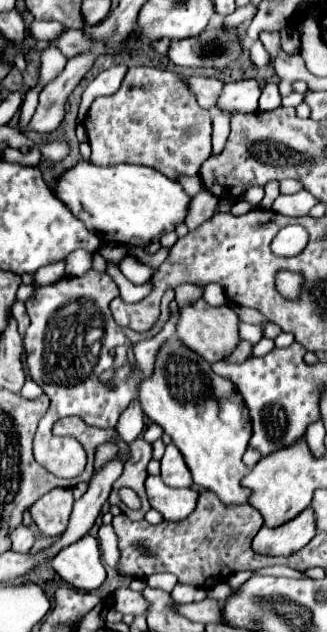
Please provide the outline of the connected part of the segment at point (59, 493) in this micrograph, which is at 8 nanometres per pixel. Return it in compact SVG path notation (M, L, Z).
M52 489L30 507L32 521L43 535L60 536L68 527L72 503L72 489Z

